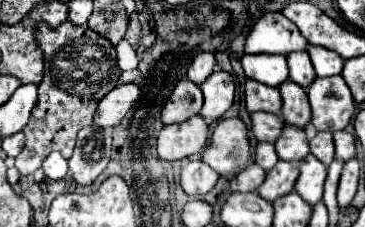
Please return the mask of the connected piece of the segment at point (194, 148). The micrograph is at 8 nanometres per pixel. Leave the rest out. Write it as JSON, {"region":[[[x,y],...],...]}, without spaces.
{"region":[[[201,115],[175,125],[165,125],[157,135],[157,157],[165,161],[179,161],[197,155],[207,145],[209,129]]]}

